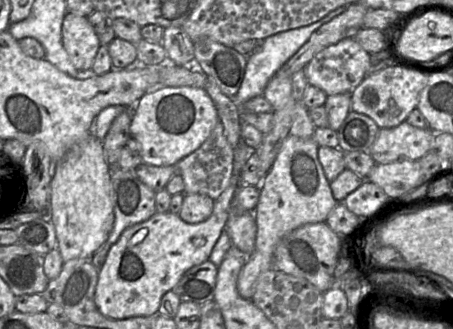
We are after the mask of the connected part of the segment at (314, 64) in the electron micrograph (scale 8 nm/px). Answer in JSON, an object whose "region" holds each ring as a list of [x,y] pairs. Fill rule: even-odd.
{"region":[[[348,37],[318,52],[305,66],[304,71],[310,85],[330,96],[351,93],[367,76],[370,64],[370,53],[364,50],[354,37]]]}

